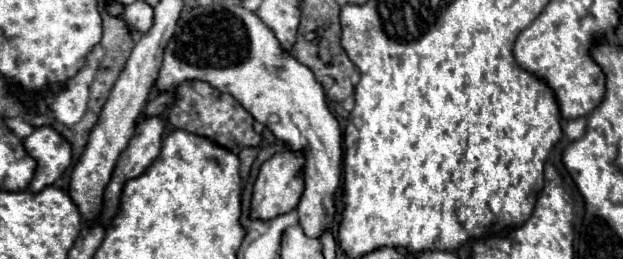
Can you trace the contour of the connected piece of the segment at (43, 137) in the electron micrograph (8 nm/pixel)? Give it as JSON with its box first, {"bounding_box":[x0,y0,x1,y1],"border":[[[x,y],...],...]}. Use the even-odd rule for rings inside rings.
{"bounding_box":[24,126,72,192],"border":[[[40,126],[28,138],[24,138],[24,148],[38,164],[30,182],[32,192],[40,192],[46,186],[52,186],[72,164],[72,148],[68,140],[64,140],[50,126]]]}

